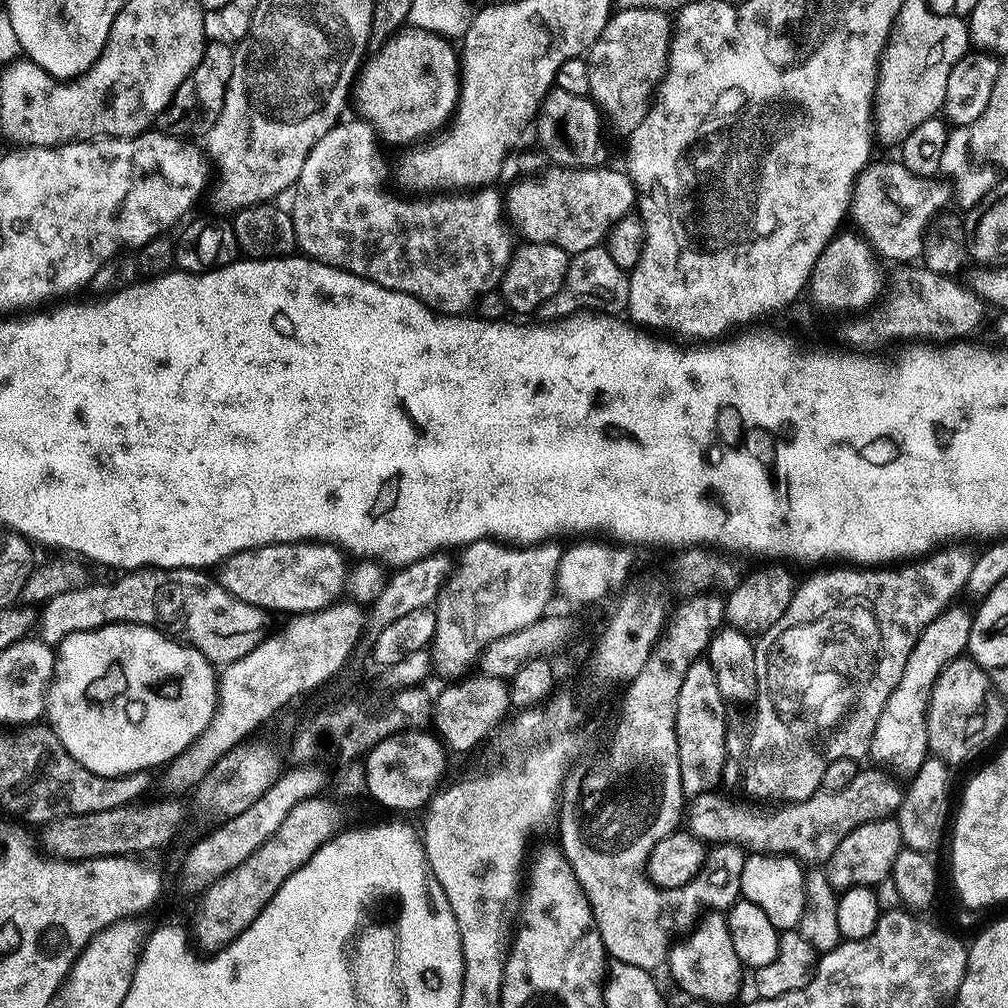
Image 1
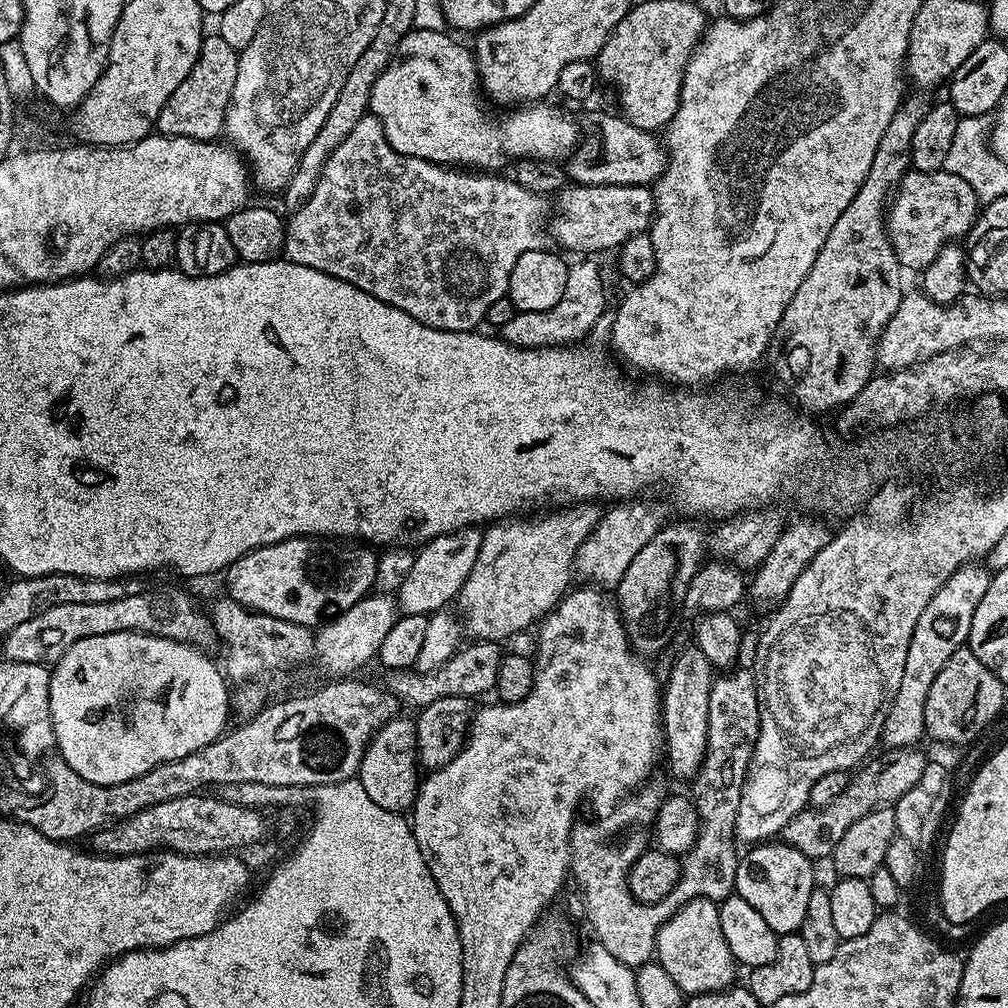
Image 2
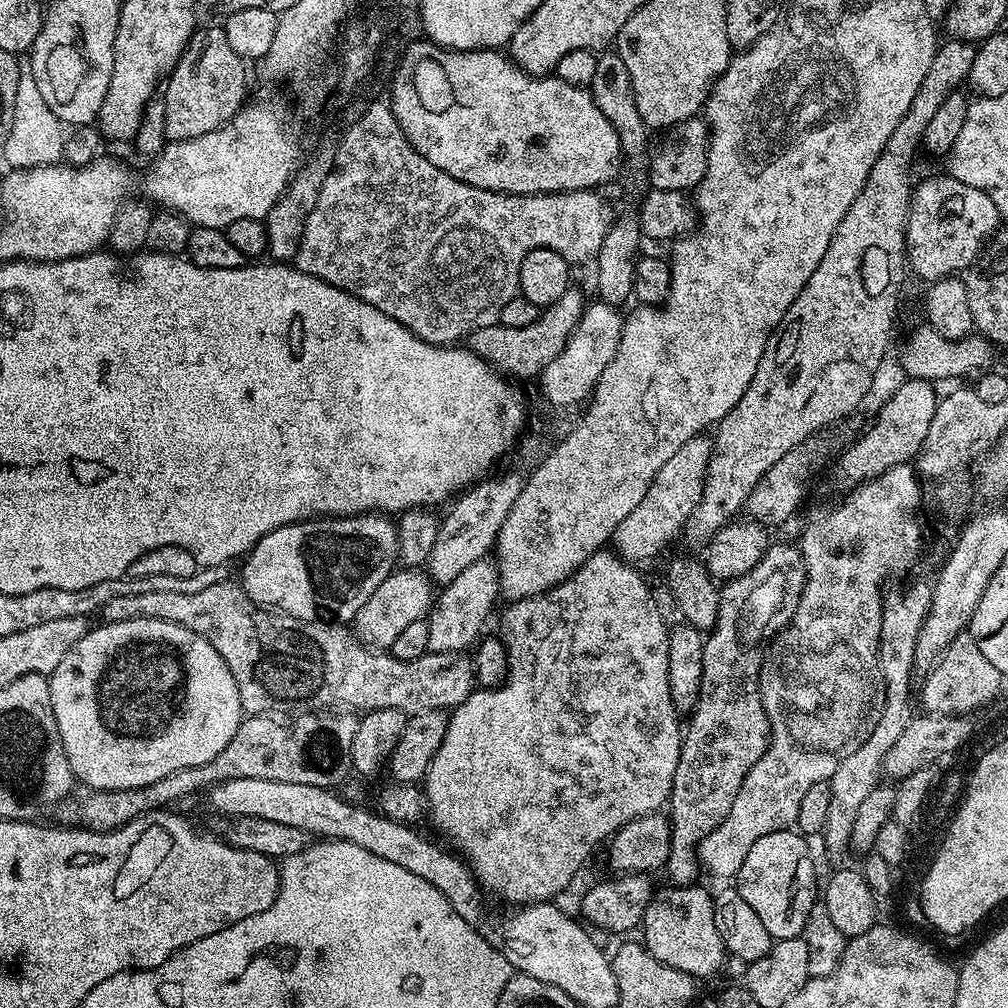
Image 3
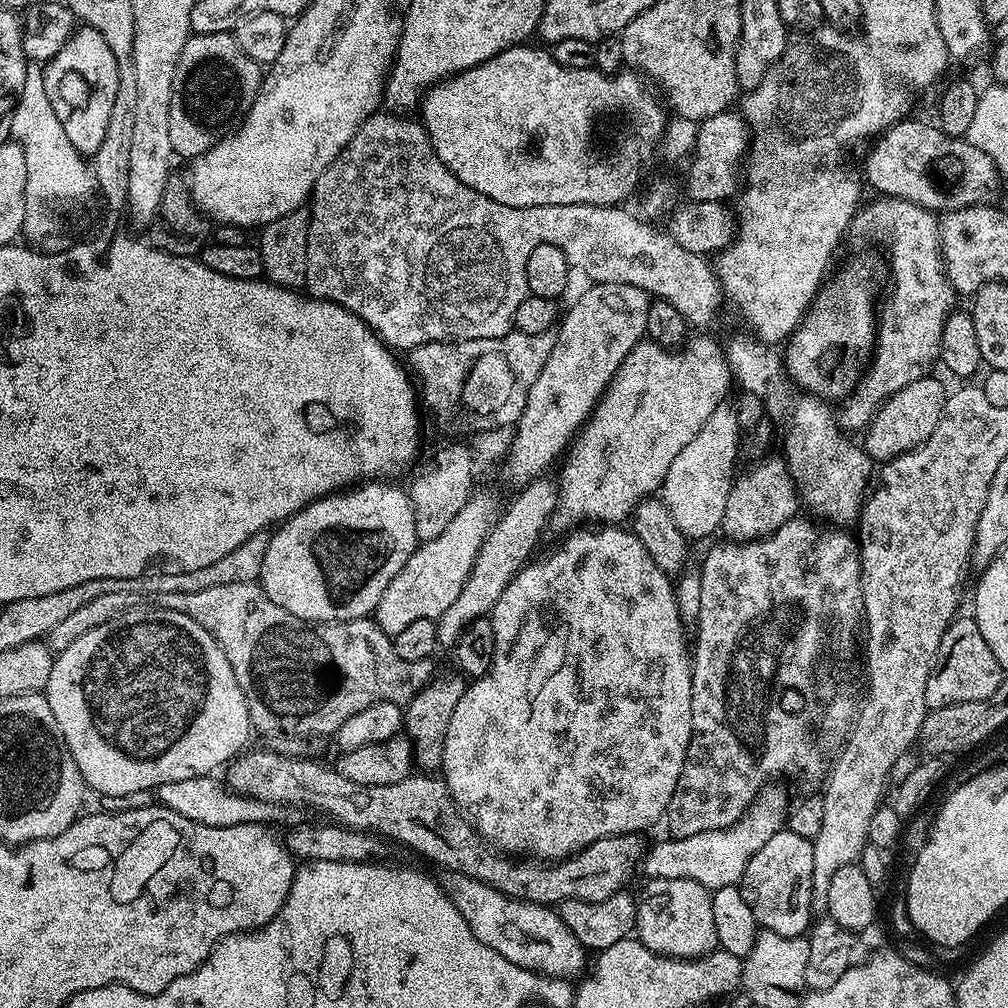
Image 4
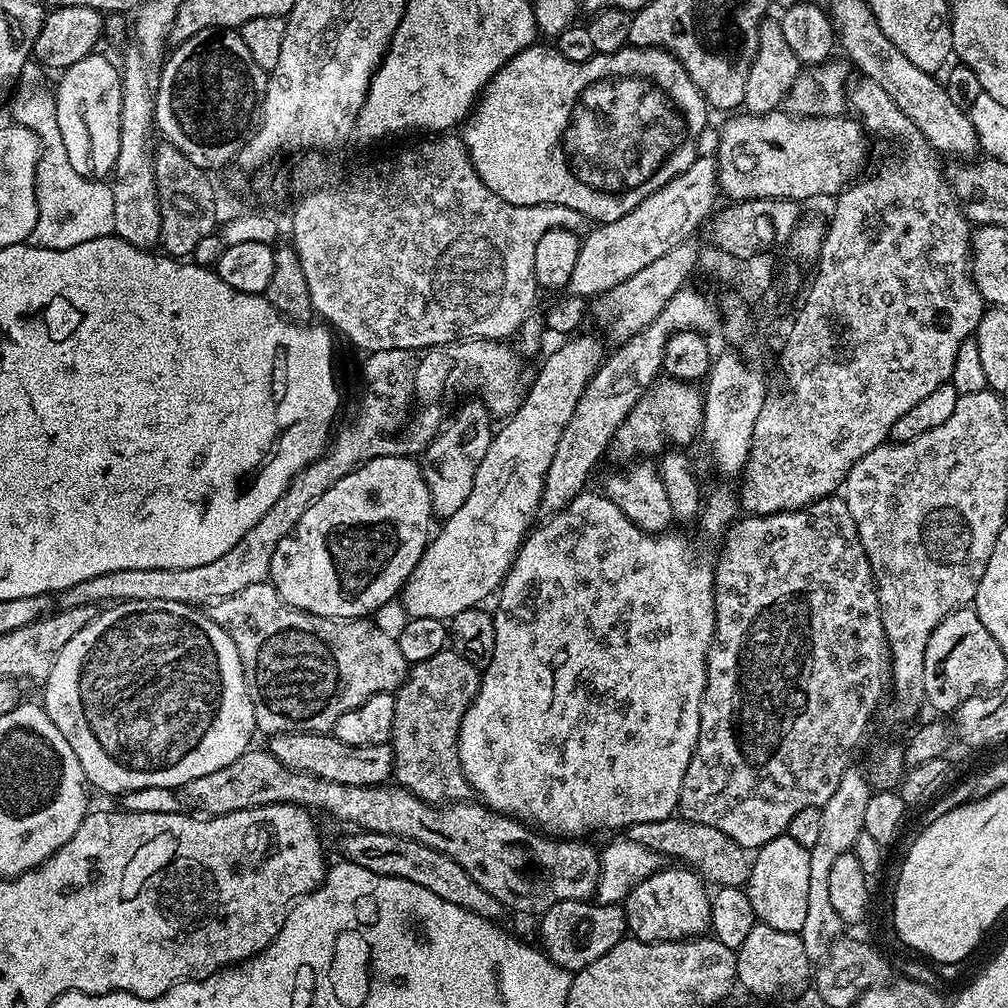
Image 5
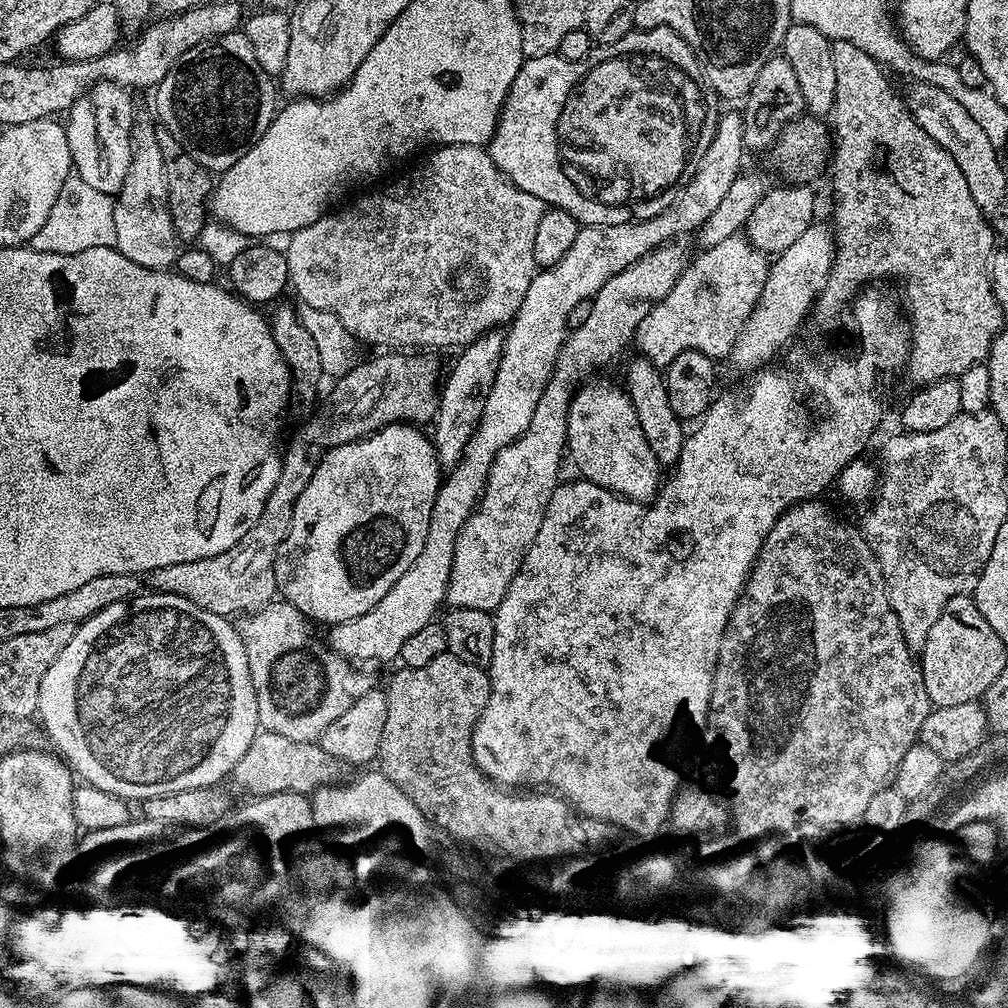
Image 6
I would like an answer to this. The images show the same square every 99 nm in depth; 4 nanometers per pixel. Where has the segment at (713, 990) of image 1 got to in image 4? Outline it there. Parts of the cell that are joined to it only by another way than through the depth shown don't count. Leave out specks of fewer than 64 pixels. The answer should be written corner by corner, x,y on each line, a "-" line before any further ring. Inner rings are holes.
648,880
645,885
645,888
638,892
636,901
635,939
658,954
673,956
679,960
697,960
708,952
717,951
714,906
709,889
693,880

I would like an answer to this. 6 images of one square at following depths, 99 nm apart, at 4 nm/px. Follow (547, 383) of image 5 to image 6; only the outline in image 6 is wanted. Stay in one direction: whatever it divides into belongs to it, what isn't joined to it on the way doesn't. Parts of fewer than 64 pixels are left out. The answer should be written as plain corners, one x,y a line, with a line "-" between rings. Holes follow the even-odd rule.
663,244
638,258
638,262
626,266
622,274
614,274
614,278
610,278
610,282
592,297
591,315
587,316
587,321
564,337
556,369
544,387
542,398
538,398
538,406
534,406
530,426
526,426
516,441
496,455
484,495
458,534
446,597
452,608
495,613
502,598
506,598
510,582
518,574
534,538
538,538
552,492
561,479
560,459
564,460
566,456
567,414
574,386
591,377
595,368
610,363
627,344
631,345
638,322
642,322
652,307
670,294
674,282
678,282
690,263
690,252
680,244

